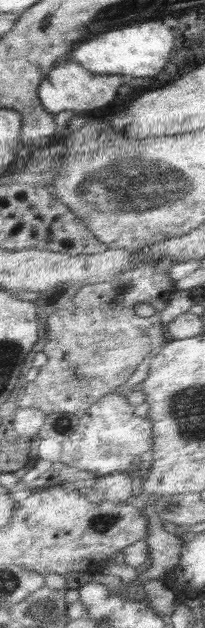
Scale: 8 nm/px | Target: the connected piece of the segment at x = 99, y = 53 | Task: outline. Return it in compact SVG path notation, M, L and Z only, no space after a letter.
M147 20L139 24L129 24L117 30L109 30L105 34L99 34L87 42L75 45L69 52L83 68L89 72L100 75L131 74L135 78L139 76L155 76L163 70L167 64L167 58L173 48L173 34L171 28L157 20Z

